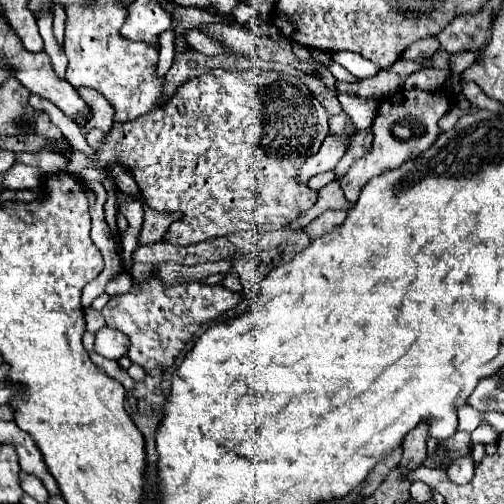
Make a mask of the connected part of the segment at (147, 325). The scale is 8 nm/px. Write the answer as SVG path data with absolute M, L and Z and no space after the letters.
M148 276L144 278L144 282L134 280L132 288L126 294L112 296L102 314L108 326L120 330L130 338L128 358L146 368L146 372L152 372L158 366L162 366L164 370L170 368L184 344L202 324L216 320L222 312L236 308L236 304L242 300L244 296L230 292L222 283L218 286L208 286L202 282L166 286L160 280L150 280Z

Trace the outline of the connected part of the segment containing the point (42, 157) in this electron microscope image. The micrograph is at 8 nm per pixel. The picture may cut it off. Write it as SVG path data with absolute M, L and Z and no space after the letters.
M40 150L34 154L20 154L18 160L28 166L38 166L44 174L54 174L61 170L61 164L66 164L66 158L50 150Z

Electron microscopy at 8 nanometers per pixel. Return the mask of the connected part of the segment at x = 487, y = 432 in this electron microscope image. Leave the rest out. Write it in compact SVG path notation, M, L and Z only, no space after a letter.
M482 422L482 424L472 432L472 444L476 444L476 442L496 444L496 442L498 442L498 434L496 434L496 430L494 430L488 422Z

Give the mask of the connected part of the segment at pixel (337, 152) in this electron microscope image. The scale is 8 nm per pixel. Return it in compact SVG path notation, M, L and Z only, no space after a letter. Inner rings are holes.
M324 140L320 150L312 156L306 158L306 162L298 168L298 182L306 184L312 176L320 174L320 172L328 172L328 170L334 170L334 166L338 164L338 160L344 156L344 146L336 146L336 142L328 142Z

